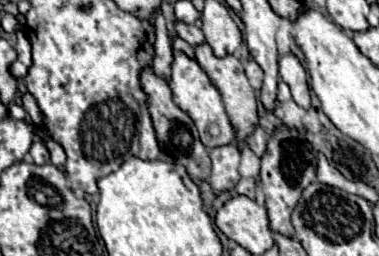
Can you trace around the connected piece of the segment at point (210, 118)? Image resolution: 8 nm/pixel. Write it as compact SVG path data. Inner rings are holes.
M174 52L172 74L170 74L168 86L170 86L170 90L172 90L174 102L176 102L176 104L192 118L192 122L196 124L198 134L200 134L200 140L202 140L202 144L204 144L208 150L210 150L210 148L216 148L216 146L224 146L224 144L234 142L234 130L232 130L232 124L230 124L228 116L226 116L226 110L224 110L220 92L218 92L218 88L210 82L210 78L206 76L206 72L196 64L196 60L190 60L184 52Z

